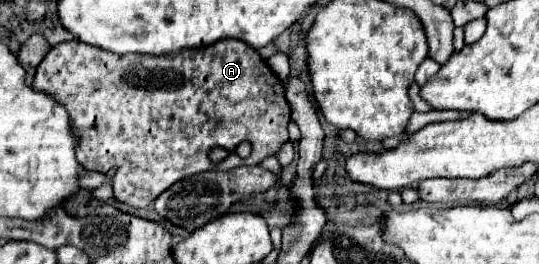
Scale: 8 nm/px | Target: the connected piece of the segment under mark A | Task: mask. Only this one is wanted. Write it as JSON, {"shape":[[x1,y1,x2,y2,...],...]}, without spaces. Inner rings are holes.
{"shape":[[75,39,73,41,63,41,63,43,57,43,55,47,51,47,49,53,45,55,43,63,39,63,37,75,35,75,31,87,35,91,41,91,41,93,53,97,57,103,61,103,67,109,69,119,71,119,71,131,73,131,75,139,79,141,79,147,75,151,77,161,85,169,99,171,99,173,107,173,109,169,113,169,115,171,115,175,113,175,113,199,121,201,121,203,127,203,135,209,143,209,143,207,151,205,167,187,171,187,173,183,177,183,177,181,181,181,189,175,195,175,199,171,229,171,229,169,235,169,235,167,241,167,241,165,259,165,265,157,275,155,281,149,281,145,287,143,287,139,289,139,287,137,287,123,291,119,291,109,285,101,285,87,283,87,281,79,273,75,273,71,269,69,265,59,257,53,257,49,247,47,247,43,243,43,239,39,221,39,219,43,213,43,213,45,207,45,207,47,183,49,183,51,171,53,171,55,111,55,109,51,91,47,91,45,75,41],[243,141,251,143,251,147,253,147,253,151,247,159,241,159,239,155,235,155,237,145,243,143],[215,145,223,147,229,153,221,163,211,163,209,161,209,149,215,147]]}

